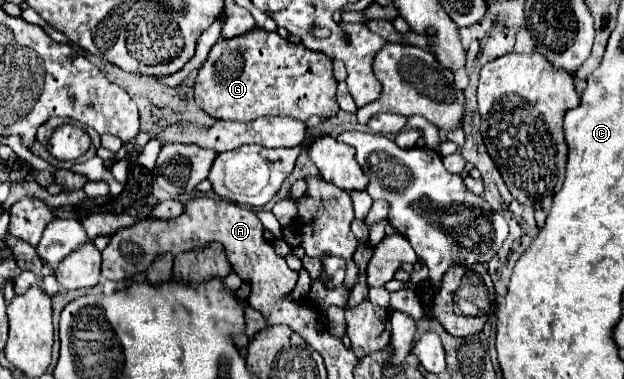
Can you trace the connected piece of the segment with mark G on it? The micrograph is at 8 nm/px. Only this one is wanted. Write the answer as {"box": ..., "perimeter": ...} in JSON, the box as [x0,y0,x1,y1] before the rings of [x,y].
{"box":[193,28,339,122],"perimeter":[[[253,28],[245,36],[221,38],[201,64],[193,94],[199,108],[209,116],[235,122],[251,122],[261,116],[293,116],[301,122],[311,116],[331,118],[339,112],[335,100],[337,80],[325,54],[293,44],[277,32]]]}

